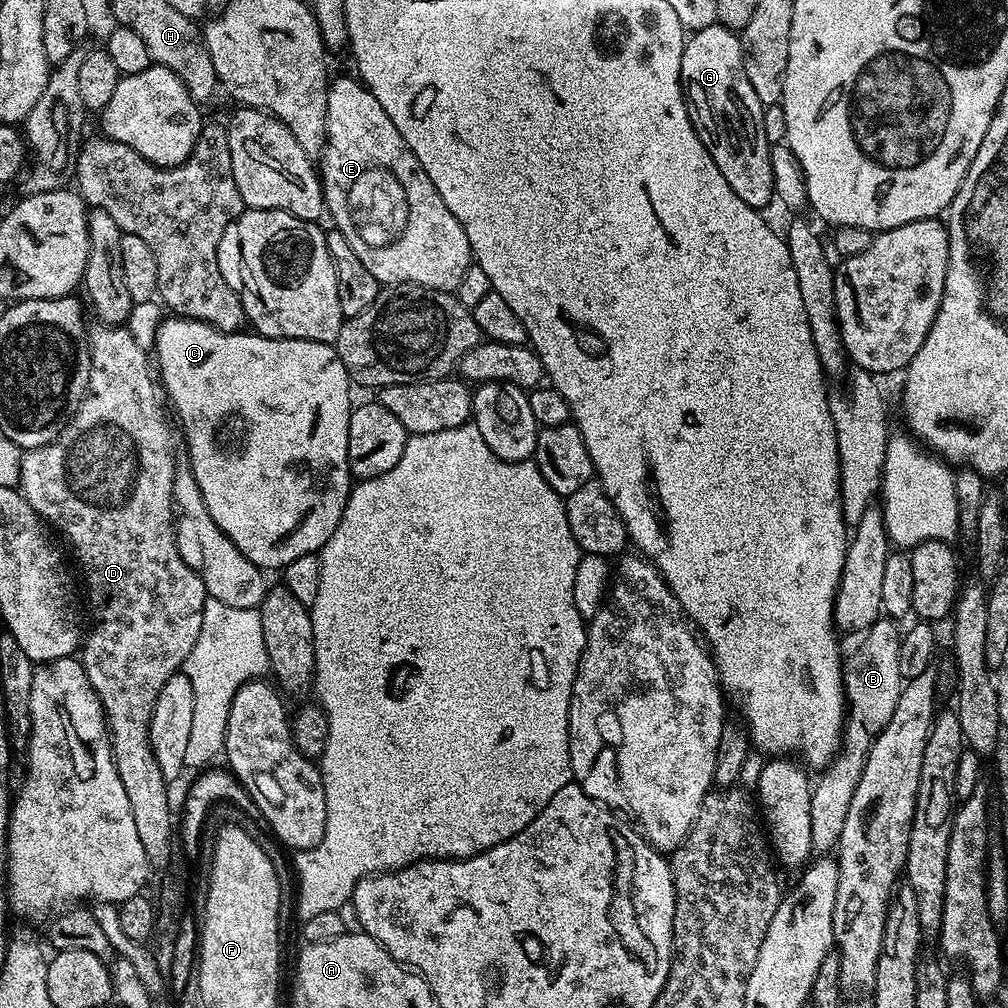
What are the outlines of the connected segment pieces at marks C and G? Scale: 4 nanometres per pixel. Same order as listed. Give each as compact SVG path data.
M175 314L169 317L169 320L162 321L156 328L154 364L158 369L163 395L166 400L168 395L168 400L180 419L184 444L188 447L187 467L194 482L198 482L198 490L202 490L202 498L206 502L210 518L214 518L214 522L228 535L230 542L234 542L234 546L238 546L238 550L242 550L242 554L246 554L246 558L250 558L250 562L254 562L262 570L282 570L290 562L294 562L294 558L319 553L330 534L334 534L334 526L338 526L342 510L346 510L348 496L354 487L354 477L348 465L348 431L354 399L352 400L353 389L346 374L346 366L342 366L342 358L338 358L335 347L331 344L309 340L275 340L248 330L223 332L201 320L191 320Z
M719 22L691 33L682 50L680 83L694 130L702 138L702 146L710 150L714 166L718 166L722 178L730 182L730 190L746 206L764 210L776 195L772 145L762 127L766 105L756 99L754 86L746 78L740 41L741 37L733 29L723 28Z

